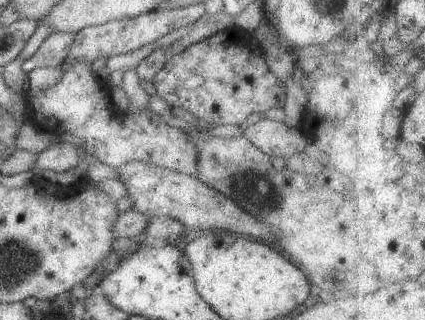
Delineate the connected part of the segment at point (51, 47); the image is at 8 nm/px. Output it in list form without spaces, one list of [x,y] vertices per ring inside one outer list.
[[[54,32],[48,35],[30,59],[21,64],[22,72],[27,74],[35,68],[59,67],[68,55],[68,49],[74,39],[73,33]]]

